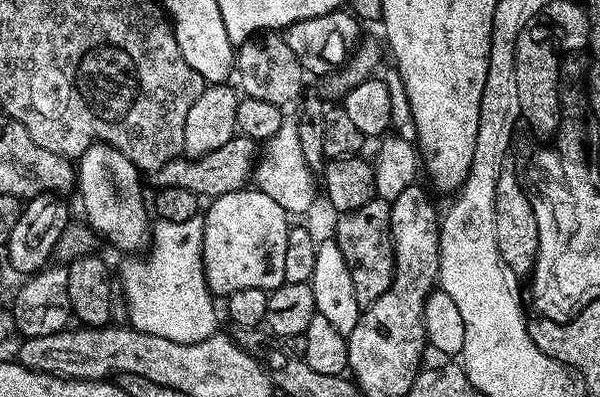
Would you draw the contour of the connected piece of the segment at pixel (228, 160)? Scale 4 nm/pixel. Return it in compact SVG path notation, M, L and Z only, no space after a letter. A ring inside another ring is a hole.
M236 134L223 146L207 153L204 156L188 158L180 154L175 159L165 162L153 174L156 189L168 188L169 186L181 186L181 190L193 190L201 198L214 198L221 194L236 192L238 188L248 187L253 176L253 169L257 159L256 141L242 134Z

